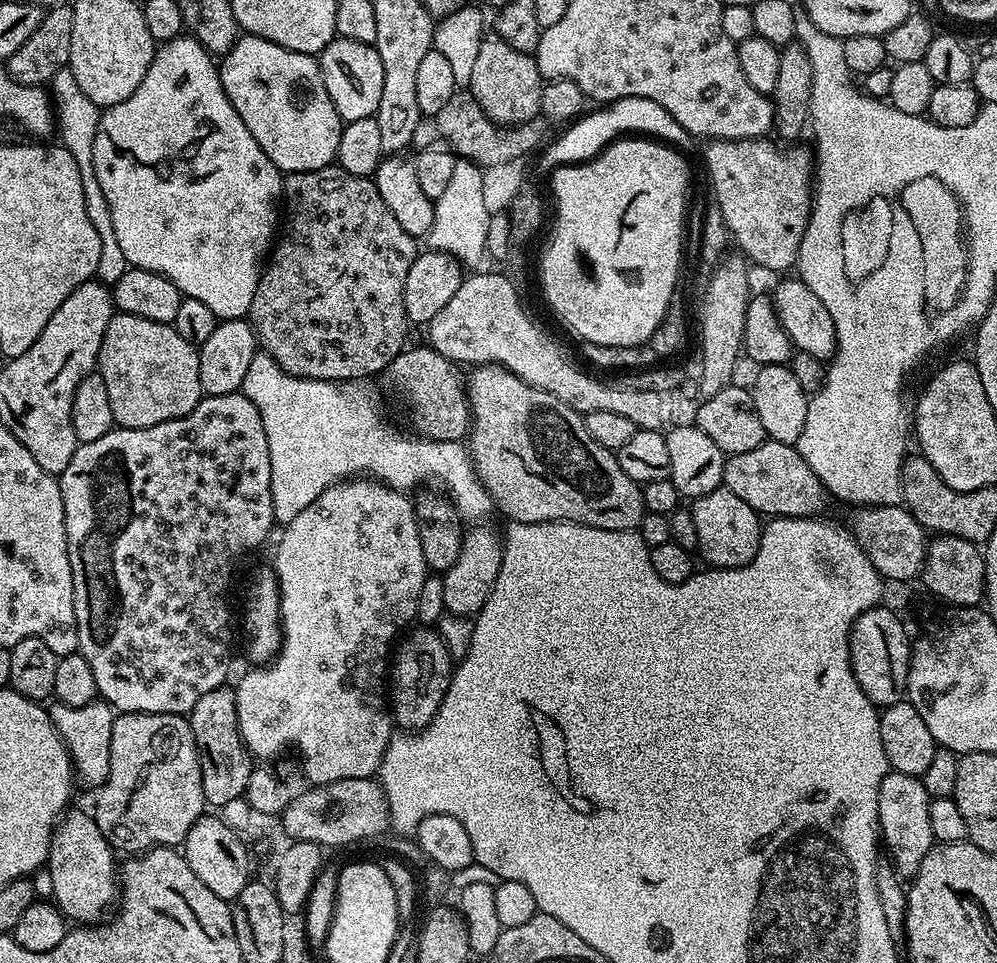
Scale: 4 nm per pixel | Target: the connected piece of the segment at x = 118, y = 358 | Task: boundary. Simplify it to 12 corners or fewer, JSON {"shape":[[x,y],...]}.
{"shape":[[117,311],[98,375],[113,421],[149,428],[204,396],[199,347]]}

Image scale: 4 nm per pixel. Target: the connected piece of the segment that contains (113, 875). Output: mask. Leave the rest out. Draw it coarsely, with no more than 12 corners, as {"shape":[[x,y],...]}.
{"shape":[[95,815],[52,833],[51,899],[90,926],[118,900],[118,859]]}

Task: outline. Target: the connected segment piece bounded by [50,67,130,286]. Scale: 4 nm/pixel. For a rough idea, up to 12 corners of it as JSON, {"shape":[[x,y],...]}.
{"shape":[[69,67],[50,85],[59,143],[78,162],[86,214],[102,238],[96,276],[130,267],[94,174],[96,107]]}

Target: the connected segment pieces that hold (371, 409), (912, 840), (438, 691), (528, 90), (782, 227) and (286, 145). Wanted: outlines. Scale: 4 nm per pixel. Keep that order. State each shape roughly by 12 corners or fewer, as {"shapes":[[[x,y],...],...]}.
{"shapes":[[[257,350],[276,524],[349,478],[437,484],[493,511],[459,440],[403,436],[368,382],[307,380]],[[923,779],[878,786],[882,844],[901,877],[934,847]],[[413,627],[390,656],[390,711],[427,728],[453,671],[439,631]],[[485,35],[467,91],[496,124],[541,115],[535,55]],[[713,140],[704,168],[735,247],[791,269],[813,149]],[[241,35],[229,102],[281,173],[327,168],[345,121],[320,62]]]}

